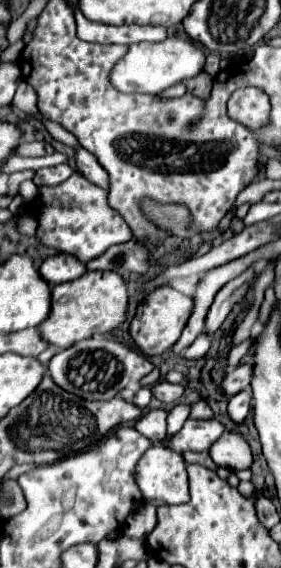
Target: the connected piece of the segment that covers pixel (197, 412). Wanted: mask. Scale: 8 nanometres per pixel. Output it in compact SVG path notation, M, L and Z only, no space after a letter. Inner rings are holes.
M199 400L193 404L189 418L213 418L213 410L209 408L207 400Z

